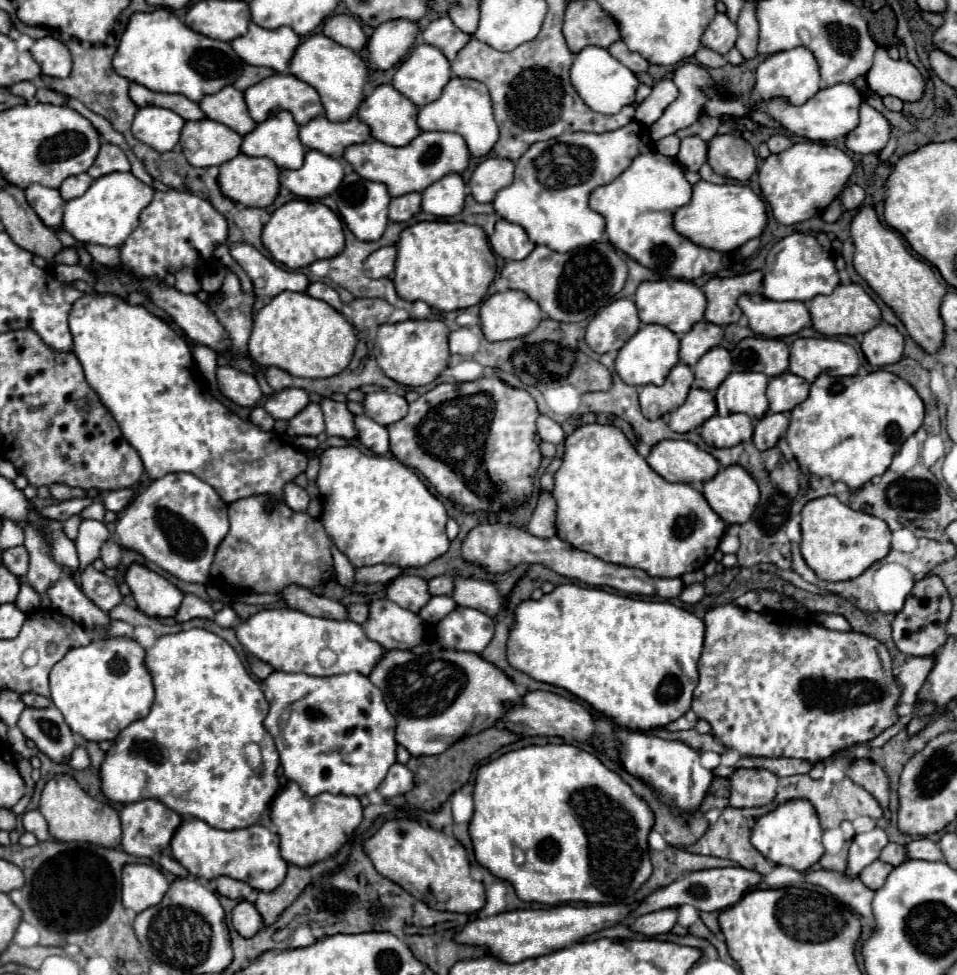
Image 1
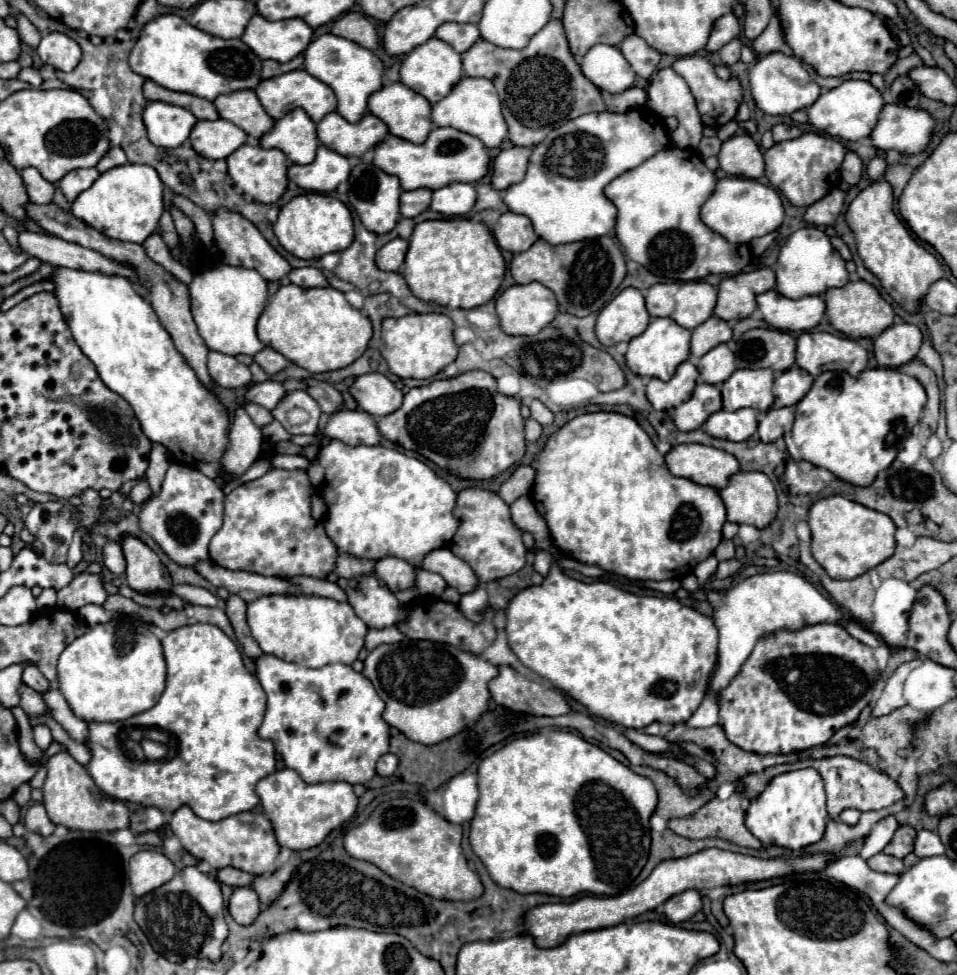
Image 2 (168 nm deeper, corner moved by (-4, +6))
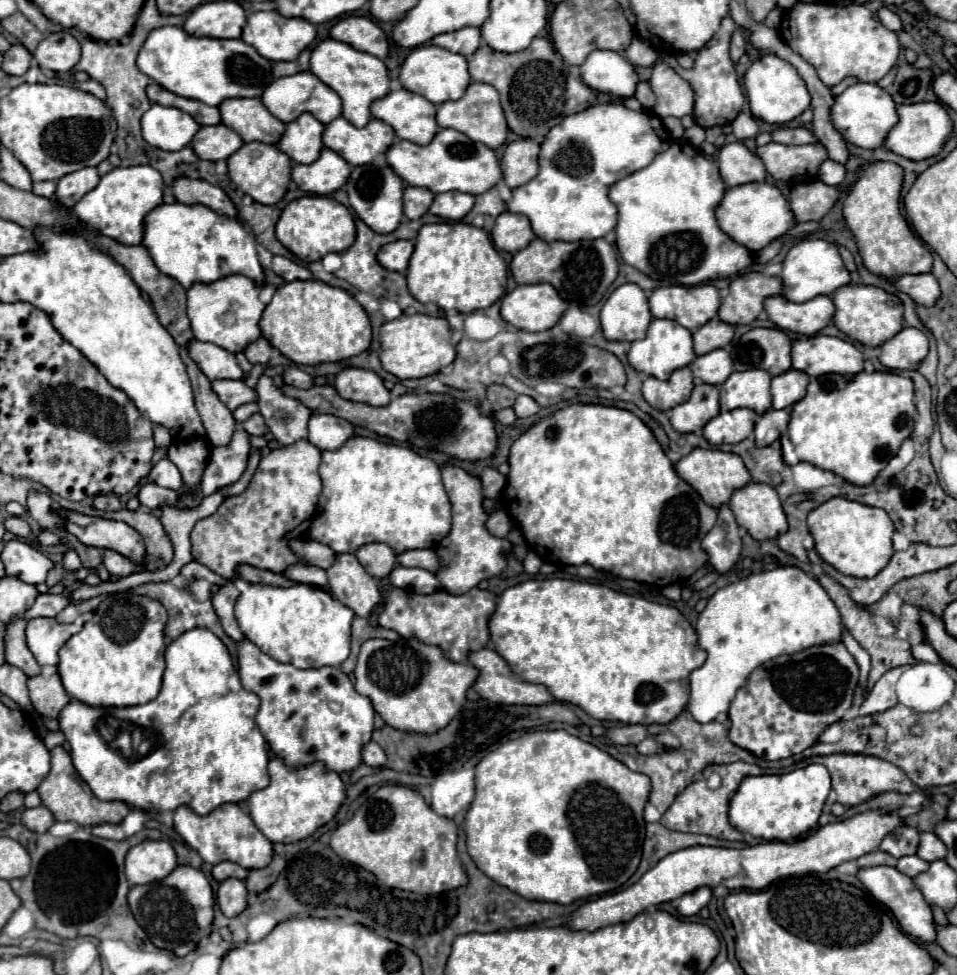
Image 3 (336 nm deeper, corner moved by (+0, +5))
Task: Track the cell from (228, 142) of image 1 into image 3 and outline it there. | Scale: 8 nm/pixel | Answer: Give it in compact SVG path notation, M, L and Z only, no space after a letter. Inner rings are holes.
M216 124L216 126L202 126L194 138L192 138L192 150L202 160L226 160L230 154L234 154L242 146L242 138L228 126Z

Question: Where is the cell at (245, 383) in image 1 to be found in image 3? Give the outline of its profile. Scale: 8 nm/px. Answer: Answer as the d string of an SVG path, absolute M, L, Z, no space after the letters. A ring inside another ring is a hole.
M192 340L192 358L196 358L196 364L200 370L208 376L208 380L242 380L244 372L238 366L232 352L226 352L220 346L212 346L208 342Z

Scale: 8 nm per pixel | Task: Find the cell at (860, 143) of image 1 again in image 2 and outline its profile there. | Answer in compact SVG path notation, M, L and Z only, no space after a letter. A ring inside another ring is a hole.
M886 105L880 113L878 125L874 127L870 139L872 139L872 145L876 149L882 149L882 151L894 149L894 151L904 153L904 155L914 155L914 153L920 153L928 147L932 133L934 133L934 127L936 127L934 117L924 109L902 107L902 105Z

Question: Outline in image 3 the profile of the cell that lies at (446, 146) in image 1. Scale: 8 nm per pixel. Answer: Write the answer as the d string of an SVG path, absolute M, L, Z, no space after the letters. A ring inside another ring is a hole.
M452 128L440 130L428 146L418 146L408 140L394 142L386 152L386 162L408 186L422 186L434 194L448 190L482 194L500 180L500 162L494 150L482 142L472 142L468 136Z

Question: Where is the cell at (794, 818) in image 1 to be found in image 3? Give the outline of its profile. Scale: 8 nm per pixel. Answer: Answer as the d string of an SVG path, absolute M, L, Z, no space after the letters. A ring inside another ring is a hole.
M822 764L782 774L782 776L752 776L744 778L730 802L730 824L740 832L748 832L762 840L792 842L802 834L816 830L824 800L830 792L830 774Z

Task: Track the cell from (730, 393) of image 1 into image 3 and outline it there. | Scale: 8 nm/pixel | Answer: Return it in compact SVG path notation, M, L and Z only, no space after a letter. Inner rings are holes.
M766 370L732 372L720 386L720 410L728 412L734 408L750 408L764 414L772 406L770 380L772 376Z

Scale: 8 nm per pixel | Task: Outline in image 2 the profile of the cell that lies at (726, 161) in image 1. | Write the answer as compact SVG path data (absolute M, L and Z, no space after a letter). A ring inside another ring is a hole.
M748 133L734 135L722 143L718 153L720 169L726 175L758 179L764 173L764 157L760 147Z

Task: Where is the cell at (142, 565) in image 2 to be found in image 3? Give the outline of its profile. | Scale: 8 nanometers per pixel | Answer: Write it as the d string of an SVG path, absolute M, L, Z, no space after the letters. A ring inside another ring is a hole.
M60 510L66 518L66 532L74 534L86 546L100 546L116 550L126 556L132 564L142 564L146 558L146 546L140 534L132 526L116 520L104 520L94 516L84 516L68 510Z

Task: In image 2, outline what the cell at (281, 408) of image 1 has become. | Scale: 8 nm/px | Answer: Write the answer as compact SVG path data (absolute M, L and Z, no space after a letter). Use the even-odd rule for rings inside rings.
M264 381L264 383L254 383L246 391L246 401L248 403L258 403L266 409L274 409L278 401L284 397L286 387L278 381Z

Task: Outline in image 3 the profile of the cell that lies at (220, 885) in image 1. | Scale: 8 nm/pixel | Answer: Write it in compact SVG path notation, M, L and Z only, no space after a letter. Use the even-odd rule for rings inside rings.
M220 862L212 868L212 876L218 880L218 882L224 882L226 878L240 878L244 880L248 876L248 870L244 870L242 866L236 866L234 862Z

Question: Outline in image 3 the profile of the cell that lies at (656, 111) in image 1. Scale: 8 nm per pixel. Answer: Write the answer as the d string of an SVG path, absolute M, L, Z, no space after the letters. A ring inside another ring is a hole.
M656 62L652 68L650 88L656 96L652 112L656 116L686 116L694 110L694 94L688 82L684 82L664 62Z

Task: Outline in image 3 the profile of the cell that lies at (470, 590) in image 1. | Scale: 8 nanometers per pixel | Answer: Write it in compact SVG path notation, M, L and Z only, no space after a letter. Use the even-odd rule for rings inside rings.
M406 550L404 554L398 554L398 564L408 568L424 568L432 574L436 574L442 568L442 560L434 550Z

